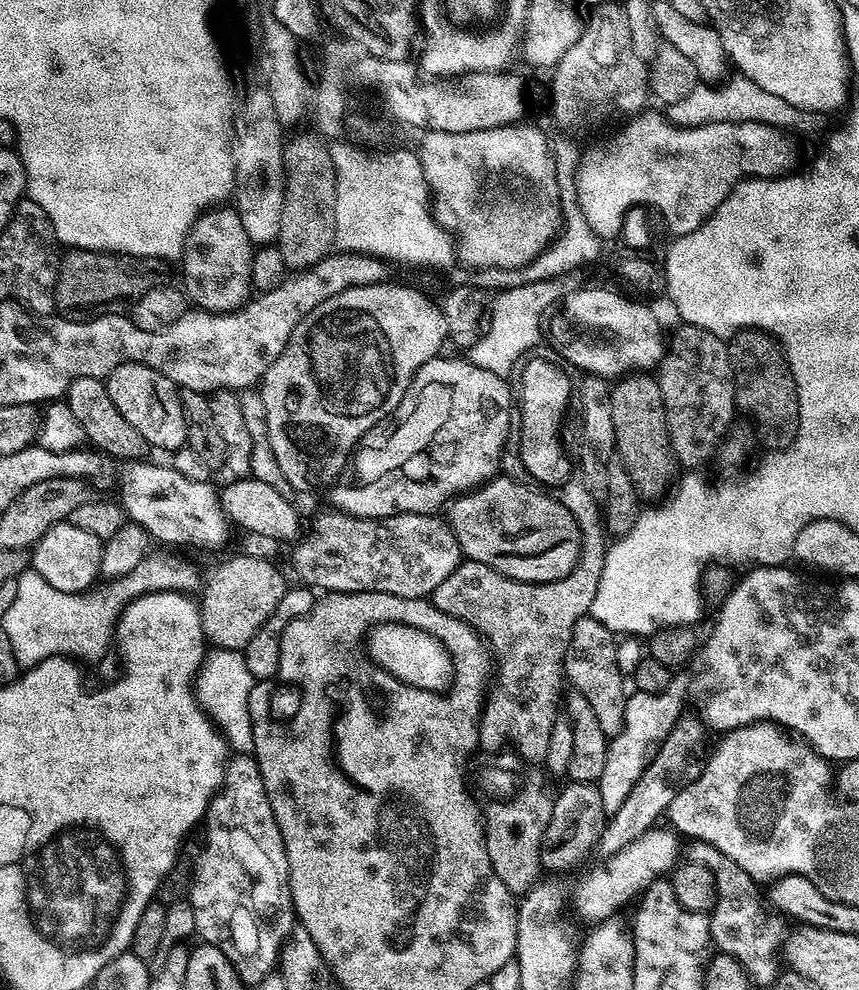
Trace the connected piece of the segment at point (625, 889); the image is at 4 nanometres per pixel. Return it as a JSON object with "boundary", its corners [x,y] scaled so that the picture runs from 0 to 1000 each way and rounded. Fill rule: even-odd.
{"boundary":[[[761,834],[752,842],[738,846],[733,855],[707,866],[703,874],[692,878],[676,891],[671,899],[671,913],[682,928],[688,931],[714,928],[725,913],[735,914],[764,888],[776,886],[788,876],[793,868],[793,845],[781,835],[768,835]]]}

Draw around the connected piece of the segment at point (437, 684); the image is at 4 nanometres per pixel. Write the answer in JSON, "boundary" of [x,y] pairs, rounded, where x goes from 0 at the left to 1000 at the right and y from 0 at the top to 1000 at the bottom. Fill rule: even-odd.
{"boundary":[[[471,630],[439,631],[428,644],[430,663],[442,675],[487,696],[519,699],[527,685],[526,665],[502,639]]]}

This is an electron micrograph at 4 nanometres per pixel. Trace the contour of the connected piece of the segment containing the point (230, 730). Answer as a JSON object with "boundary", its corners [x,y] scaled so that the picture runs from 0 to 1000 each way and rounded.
{"boundary":[[[248,656],[233,683],[232,709],[242,724],[256,736],[267,757],[274,763],[293,763],[296,758],[295,733],[291,729],[290,703],[298,688],[286,674],[278,656]]]}

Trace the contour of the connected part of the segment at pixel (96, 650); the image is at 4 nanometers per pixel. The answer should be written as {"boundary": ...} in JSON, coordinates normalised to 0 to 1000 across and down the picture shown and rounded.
{"boundary":[[[173,560],[169,562],[165,568],[161,568],[161,572],[156,572],[156,576],[151,576],[151,580],[125,589],[122,591],[123,596],[119,598],[108,597],[99,600],[95,598],[63,596],[63,592],[58,592],[40,576],[29,576],[22,579],[17,583],[17,588],[21,592],[21,600],[16,600],[16,608],[13,610],[12,616],[7,616],[7,620],[2,623],[2,636],[7,640],[7,644],[12,644],[12,653],[16,657],[20,672],[24,676],[31,677],[59,663],[77,663],[80,665],[99,663],[100,666],[107,667],[111,663],[119,662],[125,655],[128,655],[135,628],[140,625],[140,619],[143,618],[144,613],[153,606],[157,606],[159,602],[168,601],[169,598],[227,599],[227,594],[229,597],[234,593],[235,578],[233,582],[232,576],[226,571],[218,570],[217,567],[208,566],[205,562]]]}

